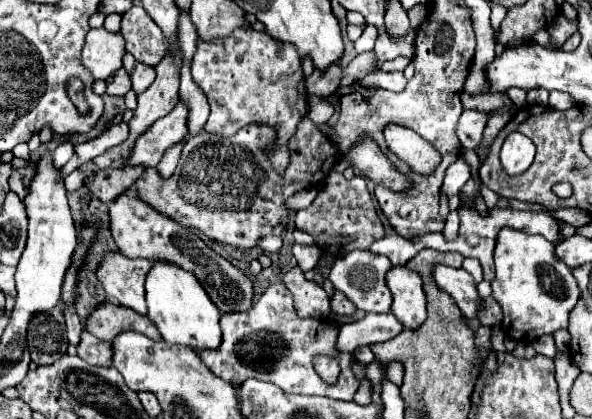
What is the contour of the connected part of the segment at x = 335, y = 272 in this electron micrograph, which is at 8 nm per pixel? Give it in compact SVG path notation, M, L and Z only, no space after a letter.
M356 250L334 262L330 278L334 288L344 292L356 304L356 308L364 312L390 312L392 292L388 290L388 284L386 284L386 272L390 268L392 268L392 262L386 256L372 254L370 250Z

